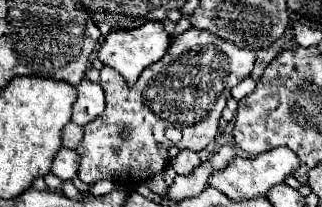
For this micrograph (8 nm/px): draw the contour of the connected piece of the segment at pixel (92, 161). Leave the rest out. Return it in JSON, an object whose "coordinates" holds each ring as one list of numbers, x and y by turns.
{"coordinates":[[189,29,171,43,161,61,149,65,141,73,131,89,117,71,103,67,99,85,105,91,105,111,83,127,83,141,75,149,81,157,79,179,87,185,101,179,119,185,147,181,169,167,167,151,173,143,165,137,167,127,183,131,187,149,203,151,217,135,221,111,231,97,231,87,251,75,255,55,255,51,239,49,211,33]]}

